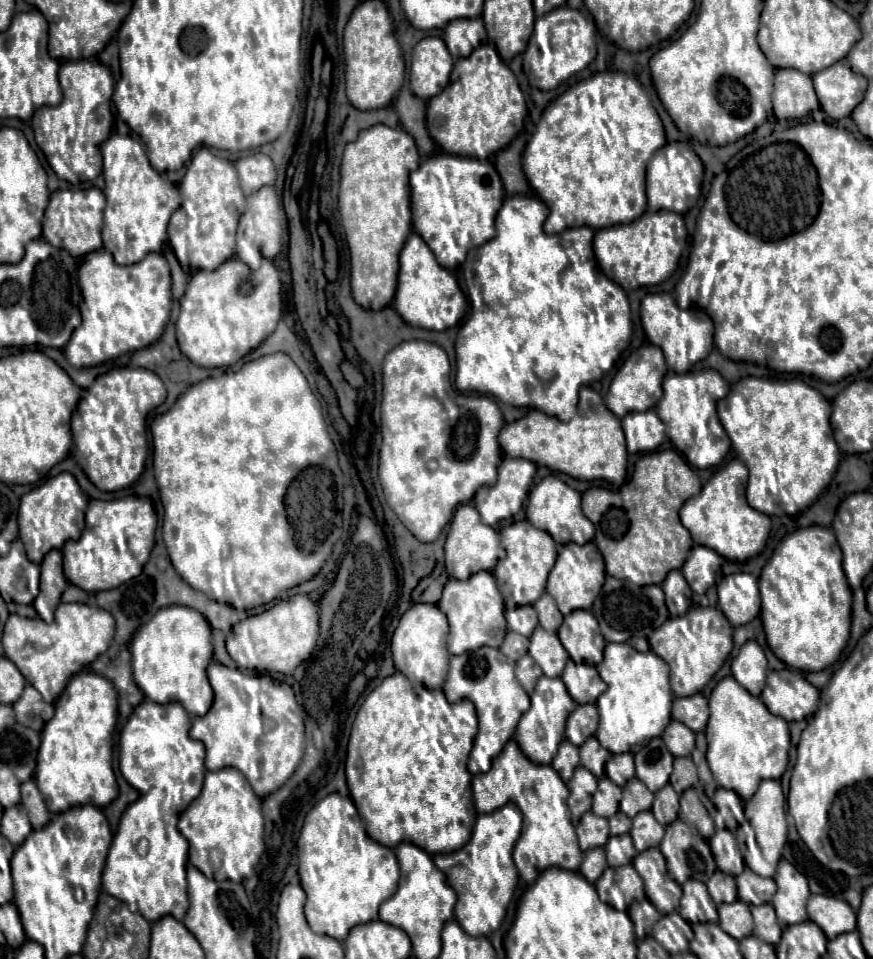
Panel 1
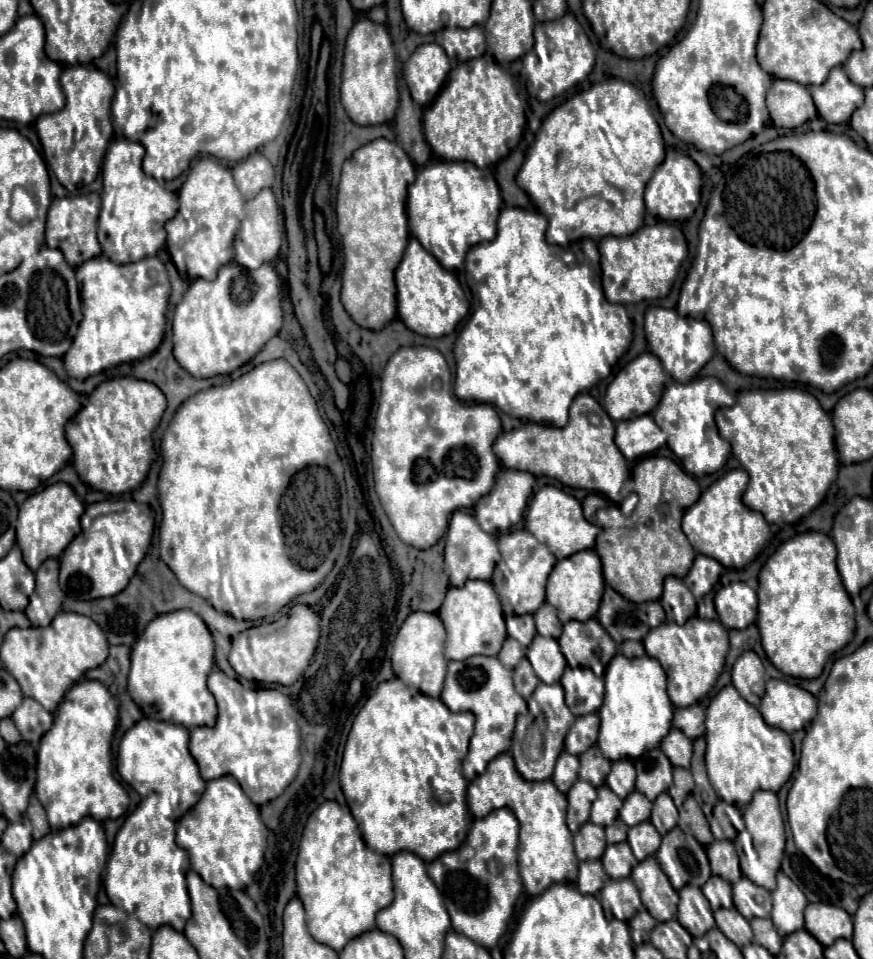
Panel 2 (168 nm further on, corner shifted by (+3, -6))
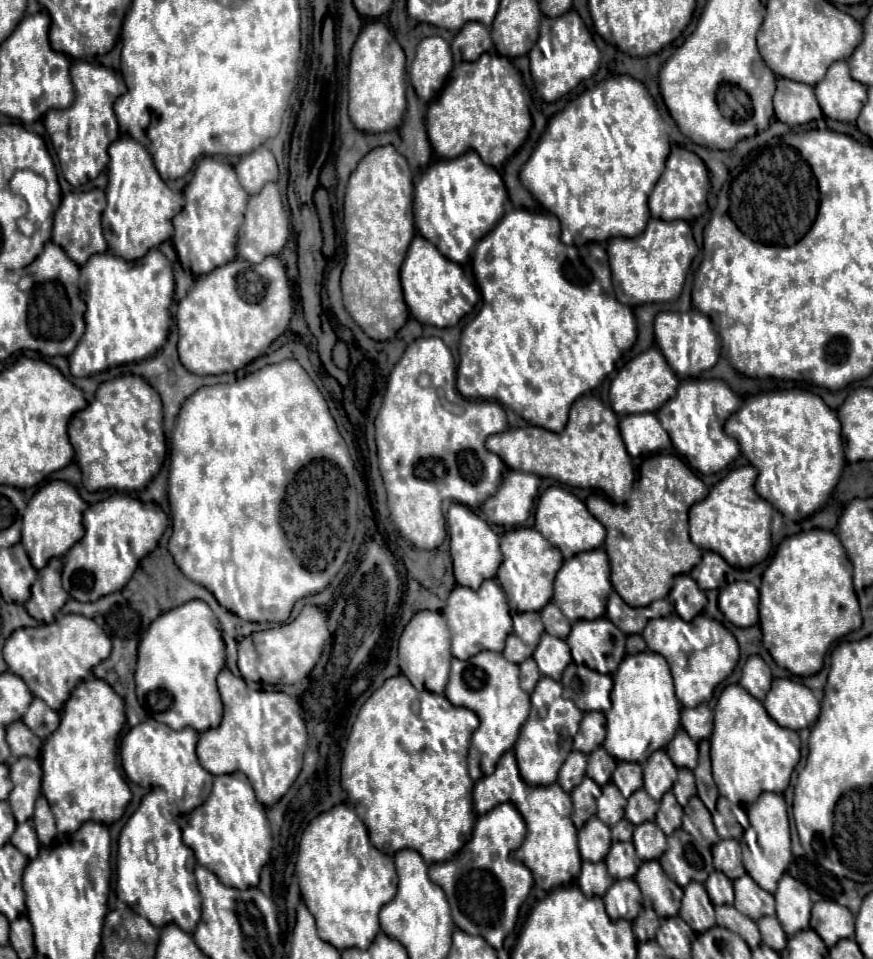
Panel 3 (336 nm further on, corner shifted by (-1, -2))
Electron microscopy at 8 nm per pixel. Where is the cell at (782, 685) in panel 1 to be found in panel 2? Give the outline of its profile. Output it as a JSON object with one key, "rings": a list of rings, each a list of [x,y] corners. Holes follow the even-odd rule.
{"rings":[[[780,679],[766,681],[766,695],[760,703],[760,713],[770,727],[794,733],[804,729],[816,715],[816,697],[798,685]]]}

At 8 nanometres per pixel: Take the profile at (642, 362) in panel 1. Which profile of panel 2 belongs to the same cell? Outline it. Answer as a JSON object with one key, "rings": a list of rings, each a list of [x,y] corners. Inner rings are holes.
{"rings":[[[642,353],[636,359],[632,359],[608,385],[606,397],[604,397],[604,409],[614,421],[646,415],[650,411],[654,411],[656,403],[660,401],[664,383],[666,383],[666,373],[662,369],[660,359],[656,359],[656,355],[652,355],[652,353]]]}

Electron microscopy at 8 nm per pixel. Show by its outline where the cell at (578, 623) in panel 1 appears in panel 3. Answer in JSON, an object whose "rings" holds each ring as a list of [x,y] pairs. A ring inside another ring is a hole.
{"rings":[[[606,617],[592,621],[580,619],[572,623],[566,643],[571,649],[574,663],[608,675],[616,671],[626,655],[626,635]]]}

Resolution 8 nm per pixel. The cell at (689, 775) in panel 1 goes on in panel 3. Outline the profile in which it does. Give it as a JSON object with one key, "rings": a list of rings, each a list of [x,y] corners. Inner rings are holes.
{"rings":[[[678,769],[678,781],[672,787],[678,803],[684,807],[692,795],[696,795],[696,785],[694,785],[694,773],[690,769]]]}

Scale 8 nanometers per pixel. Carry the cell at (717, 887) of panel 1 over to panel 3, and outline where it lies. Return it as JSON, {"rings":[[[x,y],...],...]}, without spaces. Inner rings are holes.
{"rings":[[[714,871],[708,881],[704,883],[710,899],[714,905],[732,905],[734,903],[734,891],[732,891],[732,881],[720,873],[720,871]]]}

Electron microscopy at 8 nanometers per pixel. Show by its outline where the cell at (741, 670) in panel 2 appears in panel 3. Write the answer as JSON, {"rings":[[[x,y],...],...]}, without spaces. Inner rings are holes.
{"rings":[[[750,655],[742,667],[740,685],[758,701],[764,701],[764,695],[770,691],[772,673],[760,655]]]}

